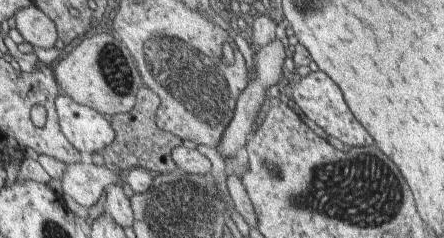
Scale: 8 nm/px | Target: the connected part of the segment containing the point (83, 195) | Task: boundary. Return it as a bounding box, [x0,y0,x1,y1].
[61,158,122,209]

